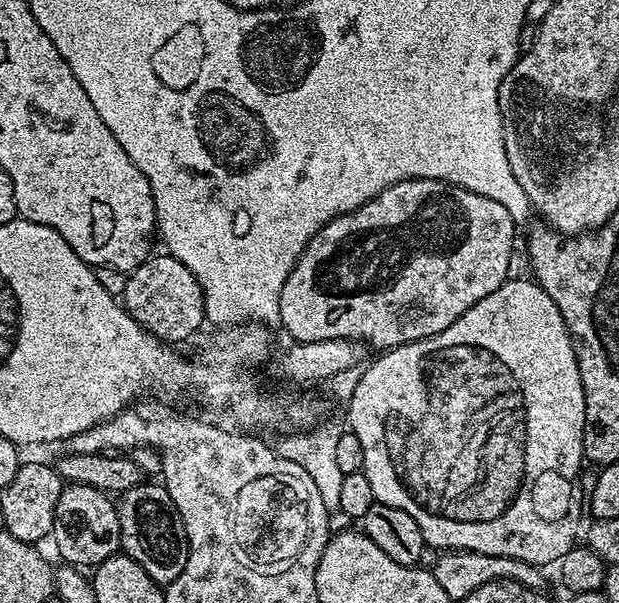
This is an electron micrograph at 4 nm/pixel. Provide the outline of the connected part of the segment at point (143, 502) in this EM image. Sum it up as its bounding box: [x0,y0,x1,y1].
[118,484,188,584]

